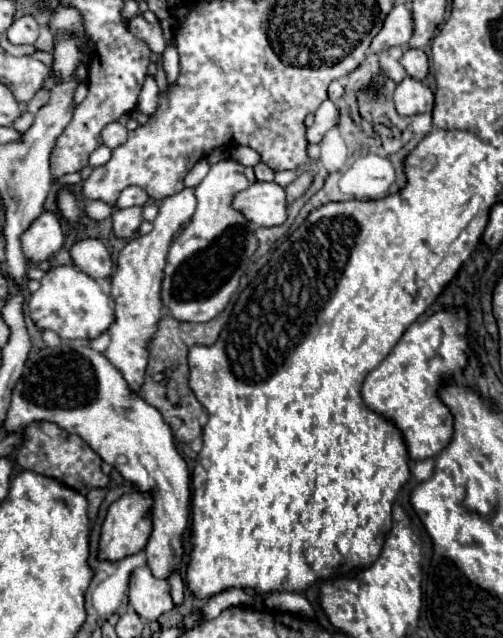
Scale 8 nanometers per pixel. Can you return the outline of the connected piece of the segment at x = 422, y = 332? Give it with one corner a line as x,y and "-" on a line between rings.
438,311
424,321
412,323
402,339
396,343
392,353
366,375
362,385
362,401
374,413
380,413
384,419
392,421
404,435
404,443
408,447
408,455
412,461
422,461
438,455
452,439
452,415
450,409
438,399
438,385
444,377
454,377
454,371
462,371
468,361
468,339
466,339
466,311

